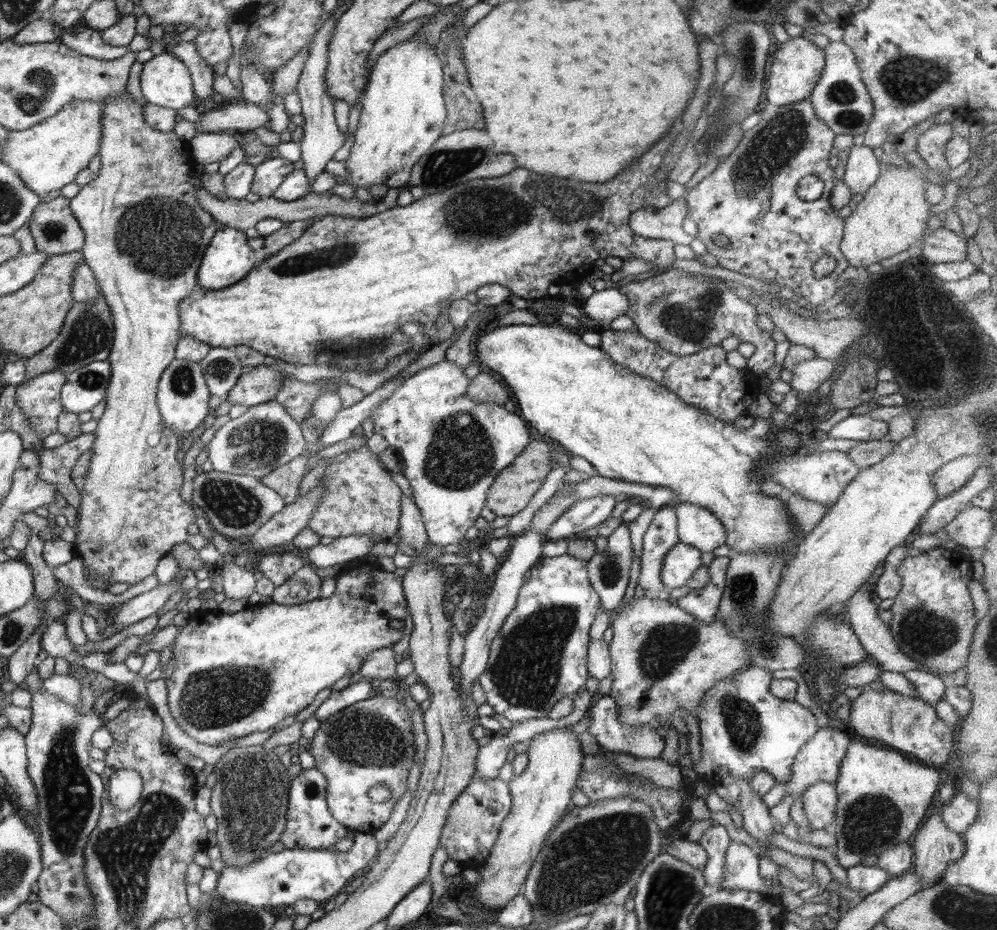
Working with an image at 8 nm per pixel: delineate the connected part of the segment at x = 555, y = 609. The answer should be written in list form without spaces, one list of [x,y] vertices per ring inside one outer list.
[[[570,554],[543,557],[530,569],[530,579],[520,587],[516,609],[506,617],[504,625],[491,643],[488,668],[478,677],[486,703],[497,714],[506,716],[513,724],[529,718],[546,718],[549,711],[564,696],[572,697],[584,690],[589,678],[587,652],[590,628],[600,611],[596,590],[588,582],[586,561]]]

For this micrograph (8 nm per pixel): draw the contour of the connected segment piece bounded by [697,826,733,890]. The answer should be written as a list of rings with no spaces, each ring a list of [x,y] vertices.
[[[711,826],[706,829],[700,841],[702,848],[707,852],[707,863],[703,866],[704,878],[708,889],[718,889],[724,874],[725,856],[730,840],[728,831],[724,826]]]

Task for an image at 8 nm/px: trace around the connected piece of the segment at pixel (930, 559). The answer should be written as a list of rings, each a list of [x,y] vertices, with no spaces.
[[[937,546],[920,556],[908,557],[898,565],[898,576],[902,578],[902,589],[890,608],[892,621],[889,630],[896,645],[912,660],[935,670],[940,677],[952,676],[963,668],[969,657],[970,647],[979,620],[974,615],[974,604],[968,591],[968,584],[973,580],[973,559],[957,552],[956,549]]]

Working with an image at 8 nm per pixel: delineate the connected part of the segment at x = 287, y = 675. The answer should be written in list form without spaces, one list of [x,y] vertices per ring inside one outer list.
[[[376,560],[370,565],[351,563],[336,578],[336,590],[330,598],[319,597],[312,602],[298,604],[298,606],[284,606],[284,604],[275,604],[273,601],[254,600],[253,603],[242,612],[236,614],[224,614],[222,612],[198,612],[193,618],[188,620],[186,626],[180,626],[178,636],[174,639],[172,646],[172,657],[175,662],[175,668],[170,678],[165,680],[168,689],[168,706],[172,717],[179,724],[180,728],[195,738],[199,743],[208,744],[208,746],[217,746],[220,742],[248,736],[252,732],[264,732],[270,728],[280,724],[282,720],[290,716],[296,715],[310,706],[321,690],[330,688],[332,684],[336,684],[340,678],[348,676],[348,674],[357,673],[362,663],[379,648],[394,647],[400,639],[404,637],[402,629],[394,630],[390,628],[391,620],[402,621],[406,618],[406,598],[402,585],[402,578],[395,573],[387,572],[382,565]]]

